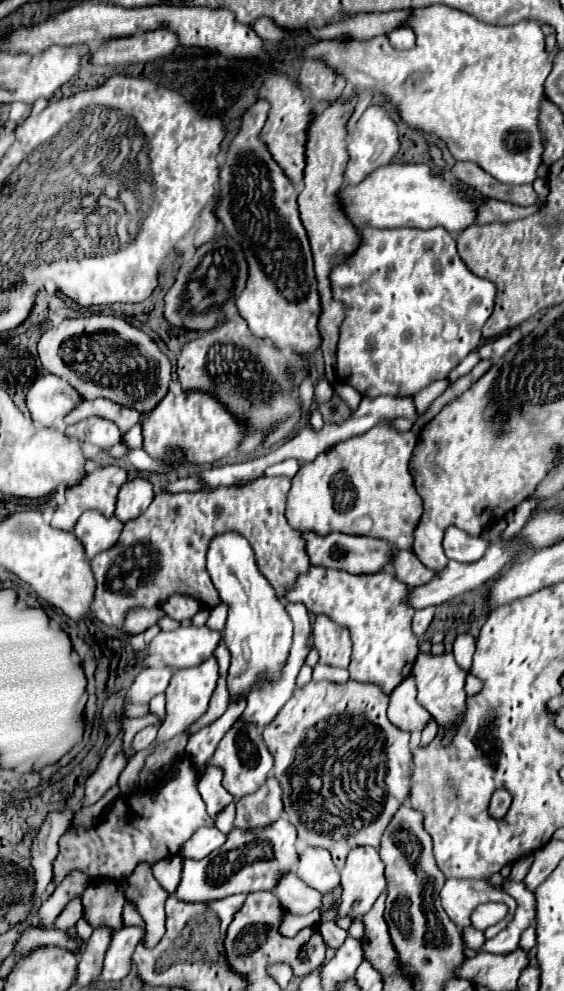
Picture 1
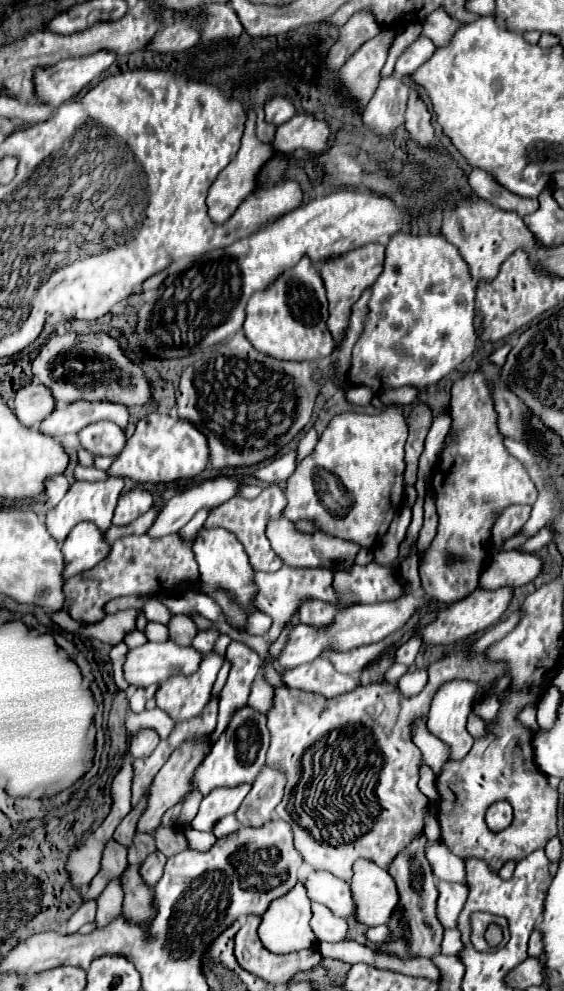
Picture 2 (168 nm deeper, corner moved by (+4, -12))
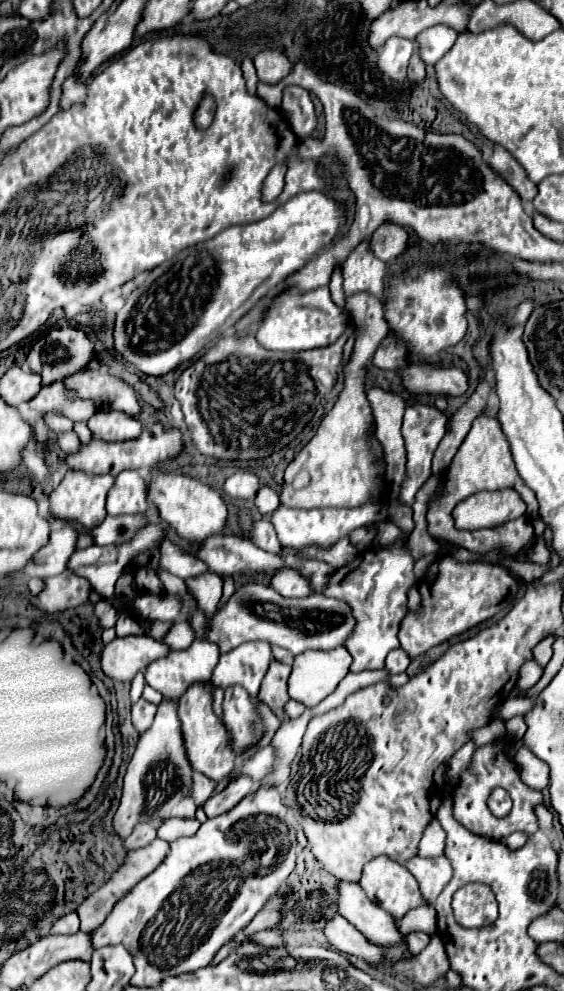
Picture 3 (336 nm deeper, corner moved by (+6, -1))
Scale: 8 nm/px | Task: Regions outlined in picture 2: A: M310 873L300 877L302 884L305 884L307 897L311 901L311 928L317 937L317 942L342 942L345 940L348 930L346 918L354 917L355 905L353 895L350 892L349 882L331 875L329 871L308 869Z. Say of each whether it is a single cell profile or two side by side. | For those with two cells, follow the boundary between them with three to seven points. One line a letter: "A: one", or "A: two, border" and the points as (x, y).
A: two, border (311, 902), (321, 903), (338, 916), (345, 918)

